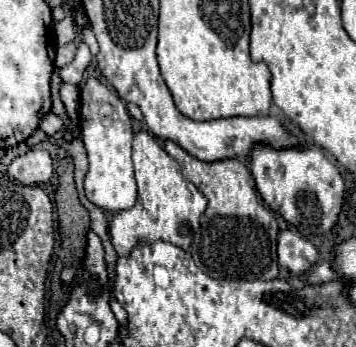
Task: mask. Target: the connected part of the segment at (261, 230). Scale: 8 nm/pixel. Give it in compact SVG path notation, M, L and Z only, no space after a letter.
M172 140L164 142L164 150L180 164L184 178L196 184L196 188L208 198L208 208L202 216L198 268L212 278L274 280L278 276L278 220L260 198L248 166L238 158L202 162Z

